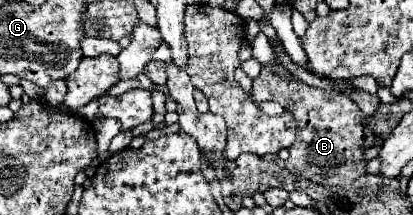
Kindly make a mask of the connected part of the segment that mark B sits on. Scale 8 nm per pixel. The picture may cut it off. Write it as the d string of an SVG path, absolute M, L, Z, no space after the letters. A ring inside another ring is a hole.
M264 67L260 77L254 79L254 101L276 101L296 119L296 141L288 149L290 157L286 169L294 175L302 175L318 185L342 185L348 187L360 175L366 173L368 161L364 159L364 133L360 107L342 93L330 93L320 87L302 83L300 79L286 81L276 73L268 73Z

